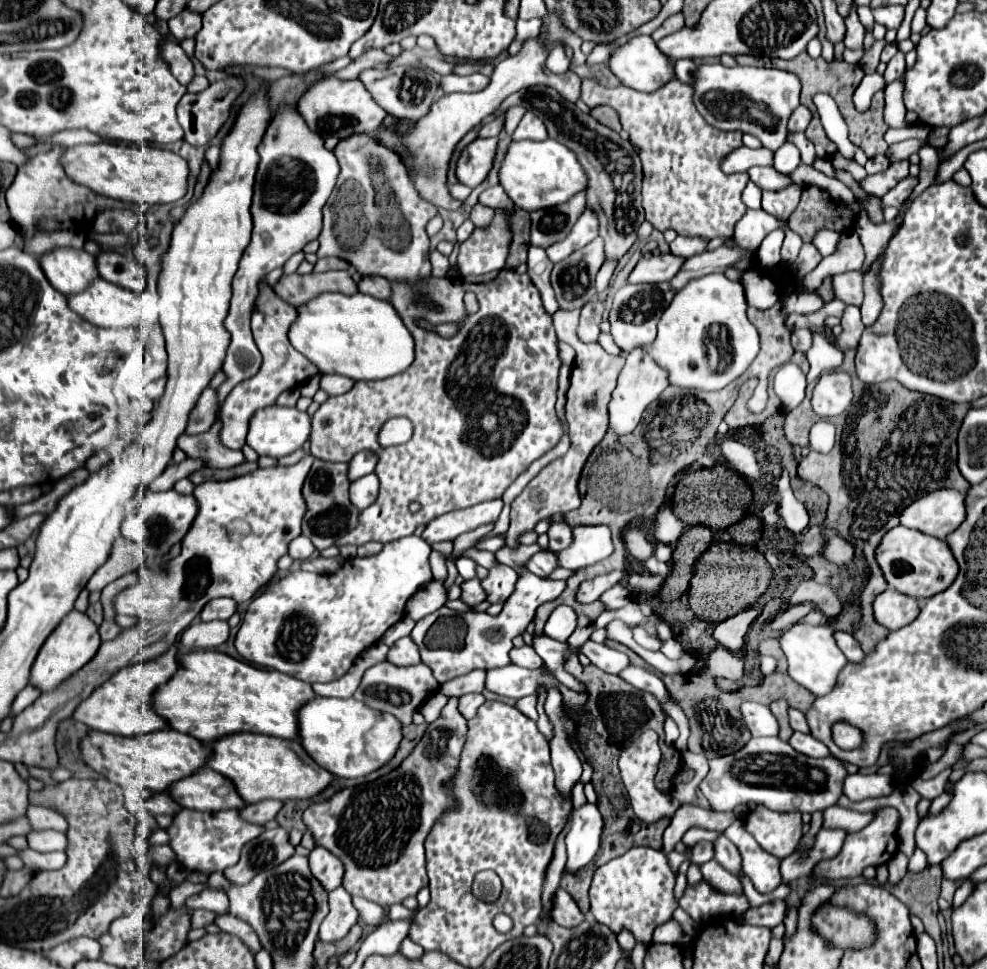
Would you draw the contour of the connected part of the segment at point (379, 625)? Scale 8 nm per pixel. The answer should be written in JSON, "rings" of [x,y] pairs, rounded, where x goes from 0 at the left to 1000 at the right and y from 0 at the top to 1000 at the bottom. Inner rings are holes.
{"rings":[[[413,552],[391,560],[389,567],[377,575],[353,577],[347,587],[336,593],[294,589],[292,595],[274,602],[270,610],[253,622],[237,666],[251,684],[280,690],[310,705],[340,703],[357,688],[369,670],[385,662],[391,649],[407,639],[411,620],[438,598],[434,583],[436,571],[438,567],[428,554]]]}

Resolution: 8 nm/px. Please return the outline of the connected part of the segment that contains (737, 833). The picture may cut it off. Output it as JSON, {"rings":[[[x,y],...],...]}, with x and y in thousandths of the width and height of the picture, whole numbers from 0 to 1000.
{"rings":[[[746,845],[736,858],[736,864],[748,874],[752,884],[752,898],[761,907],[770,922],[782,922],[790,911],[790,886],[774,878],[764,864],[754,856],[754,849]]]}

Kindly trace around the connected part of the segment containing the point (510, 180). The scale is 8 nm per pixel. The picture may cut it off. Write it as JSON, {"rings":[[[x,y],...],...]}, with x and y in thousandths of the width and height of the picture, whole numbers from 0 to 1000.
{"rings":[[[561,143],[525,148],[519,146],[507,174],[507,191],[511,193],[511,197],[523,214],[531,218],[543,218],[561,214],[565,209],[573,209],[573,205],[580,205],[580,201],[594,197],[596,185],[594,176],[590,176],[586,162],[573,150],[563,148]]]}

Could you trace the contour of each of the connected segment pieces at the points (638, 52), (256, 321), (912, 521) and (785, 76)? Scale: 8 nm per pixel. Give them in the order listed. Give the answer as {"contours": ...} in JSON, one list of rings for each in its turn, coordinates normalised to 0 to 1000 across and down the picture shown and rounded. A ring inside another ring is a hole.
{"contours":[[[[648,36],[638,40],[634,46],[630,46],[616,63],[616,69],[620,71],[620,75],[630,84],[630,88],[640,90],[644,94],[650,96],[663,96],[669,90],[673,90],[673,86],[679,86],[685,82],[685,73],[683,73],[683,63],[675,57],[671,57],[671,53],[667,53],[667,46],[657,38],[657,36]]],[[[263,296],[263,304],[259,309],[259,319],[255,325],[255,344],[257,344],[257,352],[265,364],[265,377],[257,389],[249,391],[241,399],[237,399],[237,404],[233,404],[233,410],[229,410],[225,416],[223,453],[225,453],[227,461],[245,463],[249,459],[249,445],[251,445],[251,434],[255,432],[255,428],[263,422],[278,418],[286,404],[298,401],[306,393],[310,393],[322,385],[322,381],[316,379],[316,375],[306,364],[298,362],[298,358],[294,358],[294,354],[292,354],[294,352],[292,340],[300,327],[302,327],[300,317],[282,309],[274,300],[274,296]]],[[[952,505],[940,509],[920,521],[912,531],[912,540],[916,544],[930,546],[948,556],[958,556],[958,552],[969,548],[977,536],[977,511],[973,511],[969,505]]],[[[732,65],[725,67],[709,67],[707,69],[707,84],[703,88],[703,106],[707,117],[719,127],[721,131],[734,135],[752,135],[768,141],[774,152],[786,156],[796,146],[796,129],[802,115],[811,108],[811,82],[804,75],[796,75],[790,71],[770,71],[770,69],[734,69]]]]}

